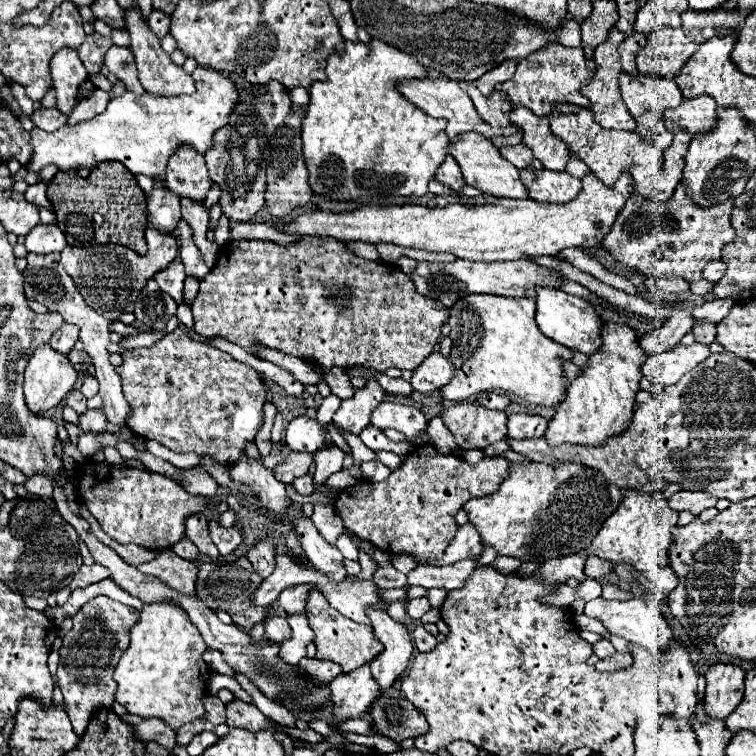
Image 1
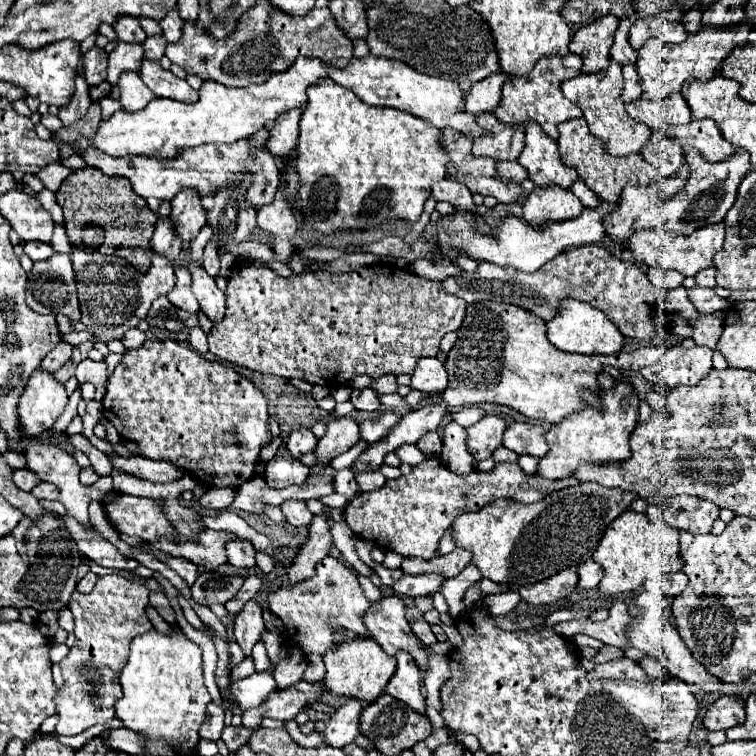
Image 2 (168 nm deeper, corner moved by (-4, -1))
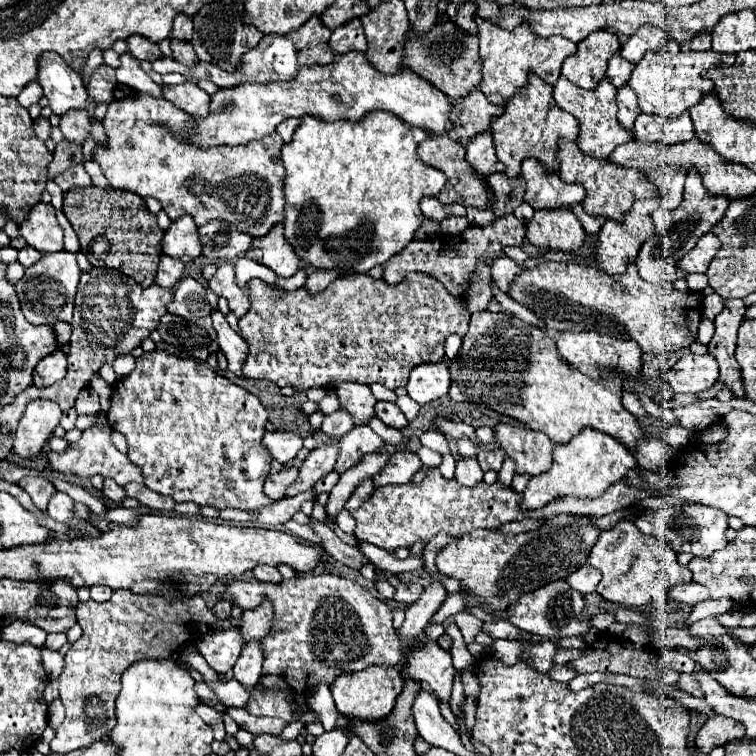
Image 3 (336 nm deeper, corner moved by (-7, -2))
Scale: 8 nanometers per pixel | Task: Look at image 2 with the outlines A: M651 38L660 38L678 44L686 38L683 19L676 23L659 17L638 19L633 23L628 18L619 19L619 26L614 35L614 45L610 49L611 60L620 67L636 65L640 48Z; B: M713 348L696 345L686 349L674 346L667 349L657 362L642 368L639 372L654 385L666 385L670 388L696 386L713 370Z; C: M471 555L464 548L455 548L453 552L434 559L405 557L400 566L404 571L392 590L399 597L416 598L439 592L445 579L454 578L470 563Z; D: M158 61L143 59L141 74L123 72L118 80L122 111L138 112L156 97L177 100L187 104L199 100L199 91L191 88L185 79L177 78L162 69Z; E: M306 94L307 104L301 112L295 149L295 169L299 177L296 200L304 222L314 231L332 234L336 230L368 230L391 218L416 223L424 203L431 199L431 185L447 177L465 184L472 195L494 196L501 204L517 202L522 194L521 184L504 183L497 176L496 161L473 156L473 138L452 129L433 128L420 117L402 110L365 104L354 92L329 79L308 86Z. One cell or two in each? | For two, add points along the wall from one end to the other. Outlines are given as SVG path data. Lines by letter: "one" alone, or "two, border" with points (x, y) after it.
A: two, border (633, 23), (628, 30), (627, 40), (638, 51)
B: one
C: two, border (404, 573), (413, 575), (438, 574), (444, 579)
D: two, border (139, 74), (141, 81), (156, 96)
E: two, border (440, 129), (439, 143), (448, 159), (446, 165), (447, 176)

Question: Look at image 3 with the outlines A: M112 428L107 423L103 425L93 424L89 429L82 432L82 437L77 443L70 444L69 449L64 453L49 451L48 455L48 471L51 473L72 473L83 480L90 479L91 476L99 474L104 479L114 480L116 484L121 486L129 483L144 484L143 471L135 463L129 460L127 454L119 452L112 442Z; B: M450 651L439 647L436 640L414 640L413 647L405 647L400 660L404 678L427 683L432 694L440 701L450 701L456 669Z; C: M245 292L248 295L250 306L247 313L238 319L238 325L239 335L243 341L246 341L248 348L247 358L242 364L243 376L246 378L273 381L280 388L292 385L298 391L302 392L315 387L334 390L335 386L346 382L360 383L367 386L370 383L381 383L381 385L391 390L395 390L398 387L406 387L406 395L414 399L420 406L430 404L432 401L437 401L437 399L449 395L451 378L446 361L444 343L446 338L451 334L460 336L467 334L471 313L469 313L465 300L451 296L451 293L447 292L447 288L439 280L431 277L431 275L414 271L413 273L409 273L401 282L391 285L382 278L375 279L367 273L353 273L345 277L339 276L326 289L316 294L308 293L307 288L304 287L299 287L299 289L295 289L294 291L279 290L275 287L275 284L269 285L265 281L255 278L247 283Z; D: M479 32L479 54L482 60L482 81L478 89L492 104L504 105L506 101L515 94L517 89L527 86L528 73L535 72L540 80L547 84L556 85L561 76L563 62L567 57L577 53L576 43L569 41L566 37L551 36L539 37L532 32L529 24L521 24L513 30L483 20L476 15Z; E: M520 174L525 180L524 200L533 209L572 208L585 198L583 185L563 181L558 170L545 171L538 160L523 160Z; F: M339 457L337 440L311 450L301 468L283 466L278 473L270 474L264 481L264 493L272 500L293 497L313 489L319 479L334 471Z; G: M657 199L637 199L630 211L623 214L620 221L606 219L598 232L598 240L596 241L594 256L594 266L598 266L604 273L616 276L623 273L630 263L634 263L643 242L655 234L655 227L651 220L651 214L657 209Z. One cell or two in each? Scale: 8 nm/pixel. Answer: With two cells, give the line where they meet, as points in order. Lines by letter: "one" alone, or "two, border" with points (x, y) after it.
A: one
B: one
C: two, border (445, 361), (440, 360), (418, 364), (410, 371), (406, 386)
D: one
E: one
F: two, border (299, 469), (294, 480), (286, 489), (285, 496)
G: one

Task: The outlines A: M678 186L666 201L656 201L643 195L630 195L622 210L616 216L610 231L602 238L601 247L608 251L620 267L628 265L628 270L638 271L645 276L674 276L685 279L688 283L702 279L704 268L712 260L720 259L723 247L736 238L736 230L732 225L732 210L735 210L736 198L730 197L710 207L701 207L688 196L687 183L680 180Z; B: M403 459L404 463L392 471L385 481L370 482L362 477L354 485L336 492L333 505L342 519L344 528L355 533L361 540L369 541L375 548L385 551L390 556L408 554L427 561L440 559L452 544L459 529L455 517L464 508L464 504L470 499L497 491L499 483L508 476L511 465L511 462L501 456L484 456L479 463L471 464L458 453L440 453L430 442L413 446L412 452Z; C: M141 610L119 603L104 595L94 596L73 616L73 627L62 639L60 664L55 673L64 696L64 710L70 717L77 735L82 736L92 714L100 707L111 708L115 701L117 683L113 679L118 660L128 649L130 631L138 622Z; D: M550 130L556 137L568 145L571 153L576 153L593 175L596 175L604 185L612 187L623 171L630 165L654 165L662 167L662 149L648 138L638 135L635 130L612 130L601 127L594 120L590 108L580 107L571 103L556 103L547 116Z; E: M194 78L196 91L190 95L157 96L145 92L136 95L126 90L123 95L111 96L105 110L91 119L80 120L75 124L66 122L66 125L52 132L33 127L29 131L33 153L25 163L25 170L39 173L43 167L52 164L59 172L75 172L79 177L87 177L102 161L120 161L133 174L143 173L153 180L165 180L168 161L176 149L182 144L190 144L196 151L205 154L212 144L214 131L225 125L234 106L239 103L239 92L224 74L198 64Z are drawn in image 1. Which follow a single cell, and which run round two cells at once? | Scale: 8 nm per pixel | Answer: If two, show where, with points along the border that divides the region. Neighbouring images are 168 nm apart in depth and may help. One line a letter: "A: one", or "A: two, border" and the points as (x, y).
A: one
B: one
C: one
D: one
E: one

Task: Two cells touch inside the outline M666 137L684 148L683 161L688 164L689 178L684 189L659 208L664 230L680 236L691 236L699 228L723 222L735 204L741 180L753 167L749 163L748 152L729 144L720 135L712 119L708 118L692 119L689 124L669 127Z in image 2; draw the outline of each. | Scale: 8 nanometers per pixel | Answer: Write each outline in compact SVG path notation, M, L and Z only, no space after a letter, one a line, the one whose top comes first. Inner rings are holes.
M708 118L700 120L692 119L689 124L669 127L666 137L679 143L680 147L695 148L697 152L700 152L701 159L707 160L709 163L723 163L724 160L731 159L737 151L732 144L729 144L729 142L720 135L720 130L718 130L712 119Z
M687 147L684 148L683 161L689 167L689 178L684 189L674 198L666 200L659 209L664 230L680 236L691 236L699 228L724 221L727 212L735 204L741 180L751 171L753 164L749 163L748 152L741 149L737 149L736 154L723 163L709 163L701 159L700 152L695 148Z

